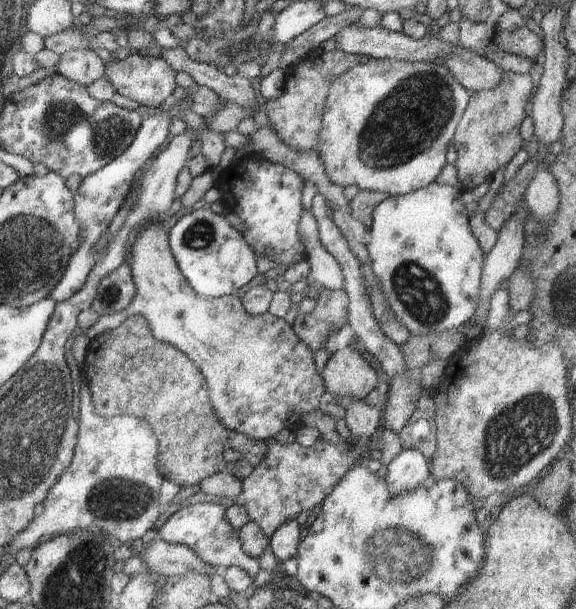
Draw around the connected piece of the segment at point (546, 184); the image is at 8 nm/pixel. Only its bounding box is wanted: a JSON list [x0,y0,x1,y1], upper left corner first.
[524,168,560,224]

